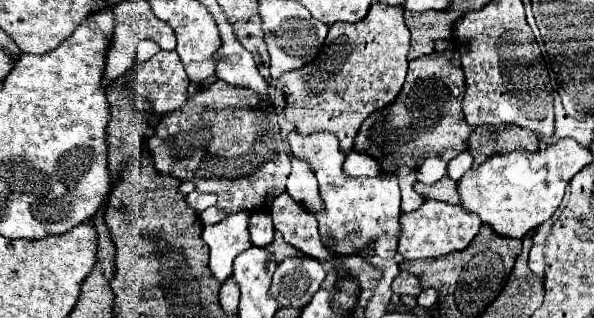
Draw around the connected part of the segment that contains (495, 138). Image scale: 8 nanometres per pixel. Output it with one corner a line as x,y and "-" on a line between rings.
505,124
505,128
491,128
487,136
481,136
481,140
477,140
477,128
473,128
467,150
473,156
473,168
477,168
491,154
505,154
519,148
535,152
539,148
537,134
513,124

